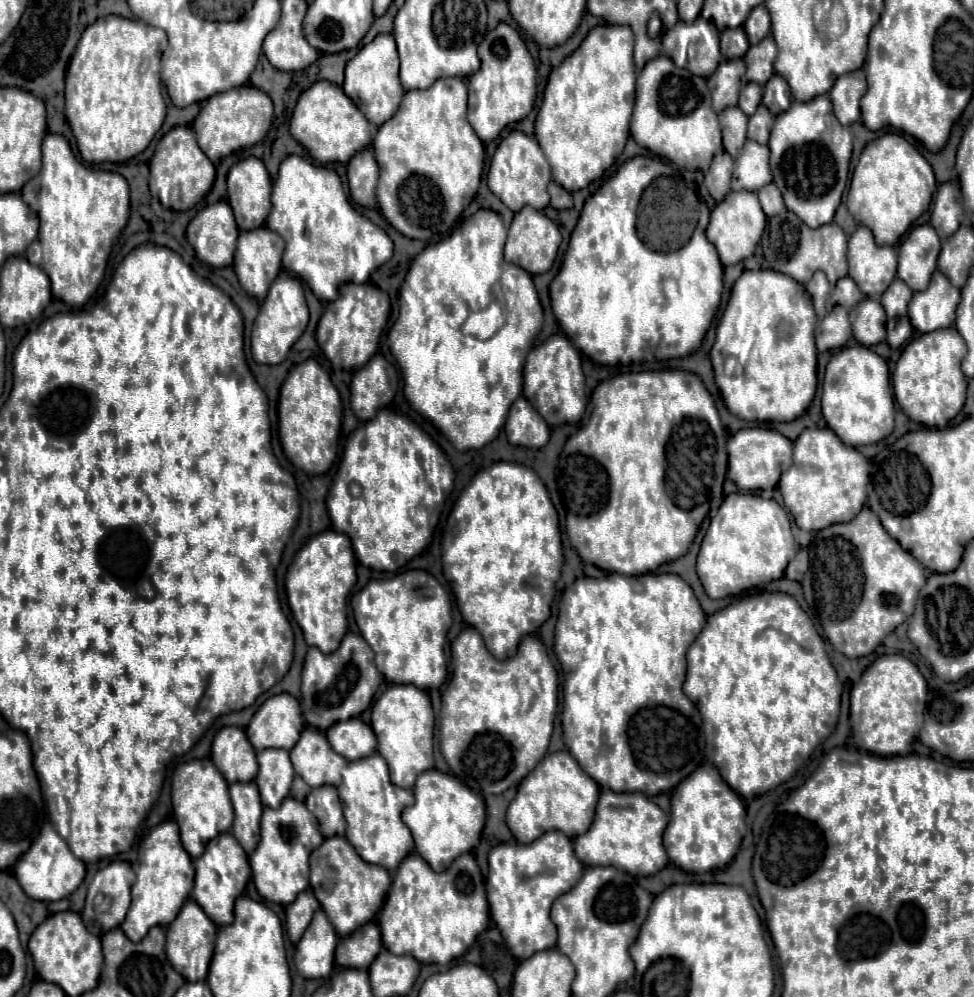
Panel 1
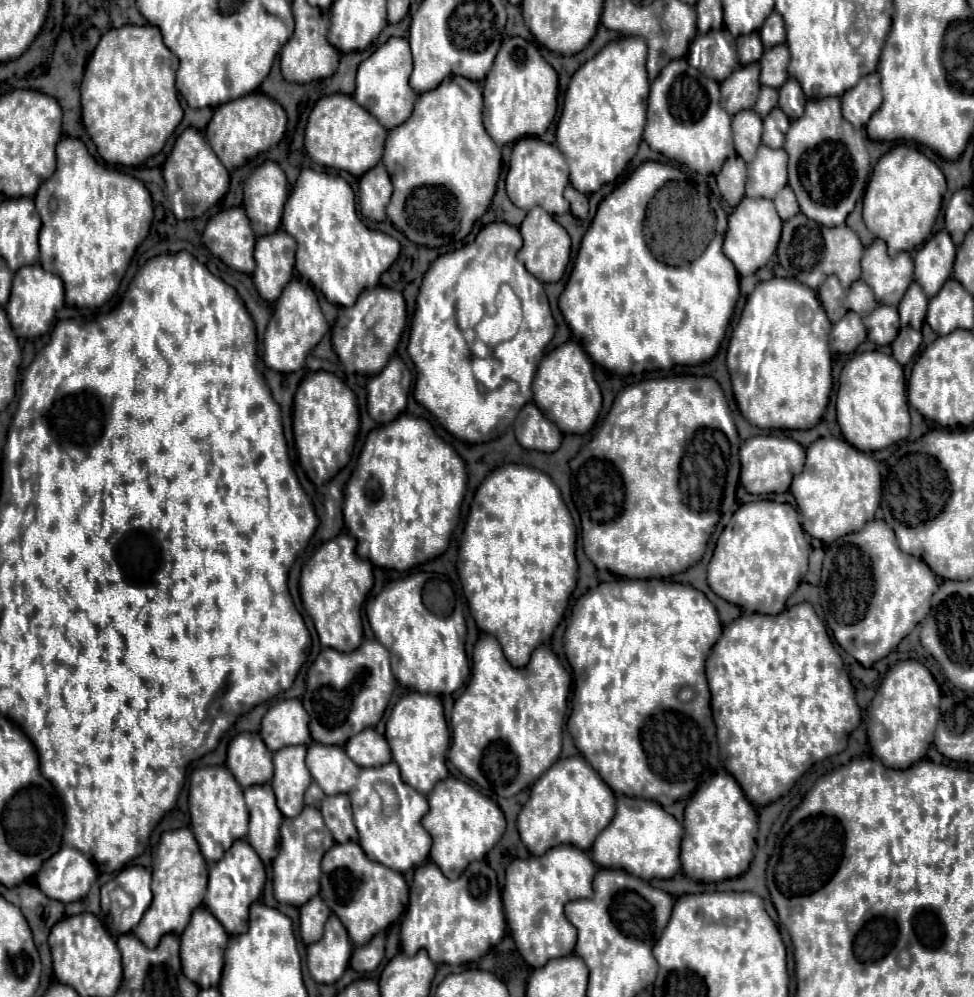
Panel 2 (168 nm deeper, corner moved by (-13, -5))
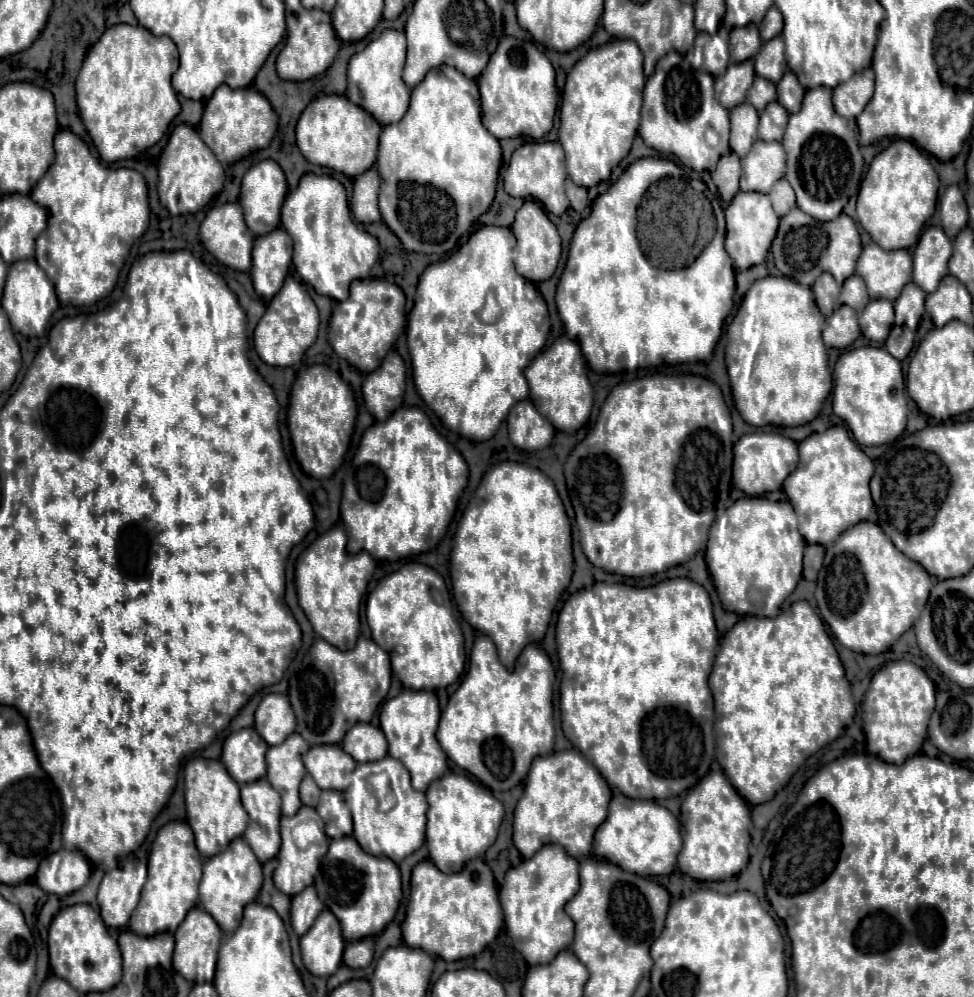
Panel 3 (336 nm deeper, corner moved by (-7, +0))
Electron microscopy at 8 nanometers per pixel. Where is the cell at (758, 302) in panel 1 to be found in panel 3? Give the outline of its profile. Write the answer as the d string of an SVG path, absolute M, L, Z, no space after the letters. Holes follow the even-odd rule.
M766 276L750 286L732 324L728 326L728 348L726 348L726 368L730 376L734 404L748 424L802 426L818 416L822 402L832 390L828 354L822 342L824 324L826 318L816 308L814 294L808 286L802 286L786 276Z

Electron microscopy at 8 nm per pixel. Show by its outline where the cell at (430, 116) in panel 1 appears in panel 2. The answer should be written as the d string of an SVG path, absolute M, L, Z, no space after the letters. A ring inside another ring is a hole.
M446 77L438 89L422 93L410 119L388 133L382 163L394 185L386 213L398 231L424 247L442 247L454 237L462 241L472 231L474 221L488 211L502 167L500 147L482 125L482 87L466 77Z

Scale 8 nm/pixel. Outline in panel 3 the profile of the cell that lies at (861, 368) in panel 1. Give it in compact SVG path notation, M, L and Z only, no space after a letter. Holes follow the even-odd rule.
M866 345L844 352L834 366L834 414L842 418L860 446L882 446L896 440L907 424L908 397L900 362L884 346Z

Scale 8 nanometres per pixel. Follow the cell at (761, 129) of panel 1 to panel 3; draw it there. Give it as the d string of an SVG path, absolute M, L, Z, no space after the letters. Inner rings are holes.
M778 102L768 104L768 108L760 112L760 126L758 126L760 140L780 142L786 124L788 124L788 112Z

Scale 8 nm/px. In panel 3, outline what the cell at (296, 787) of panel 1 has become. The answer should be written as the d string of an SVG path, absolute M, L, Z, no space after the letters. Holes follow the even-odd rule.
M304 776L304 780L302 780L302 784L300 784L300 800L302 800L302 804L306 804L306 806L316 806L318 804L318 798L320 798L320 788L316 786L316 782L312 780L312 776Z

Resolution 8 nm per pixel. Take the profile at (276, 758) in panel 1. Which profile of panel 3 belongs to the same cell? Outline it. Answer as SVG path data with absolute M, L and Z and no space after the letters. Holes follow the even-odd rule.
M300 734L288 736L278 746L270 746L266 752L268 774L266 780L276 788L282 798L282 814L294 816L302 806L298 796L298 786L306 774L300 756L308 750L306 740Z

